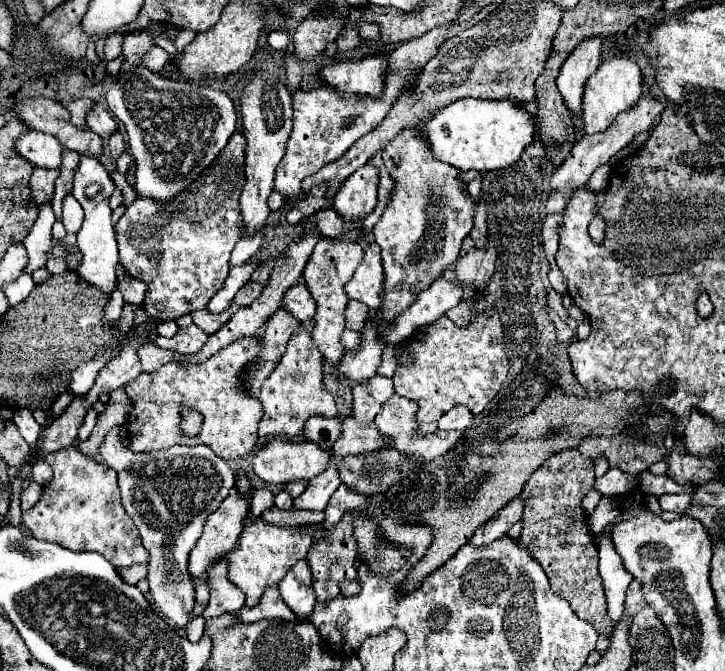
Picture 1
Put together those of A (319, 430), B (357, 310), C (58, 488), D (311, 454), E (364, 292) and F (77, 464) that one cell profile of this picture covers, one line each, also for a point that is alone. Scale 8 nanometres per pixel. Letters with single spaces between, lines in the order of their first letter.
A
B
C F
D
E

